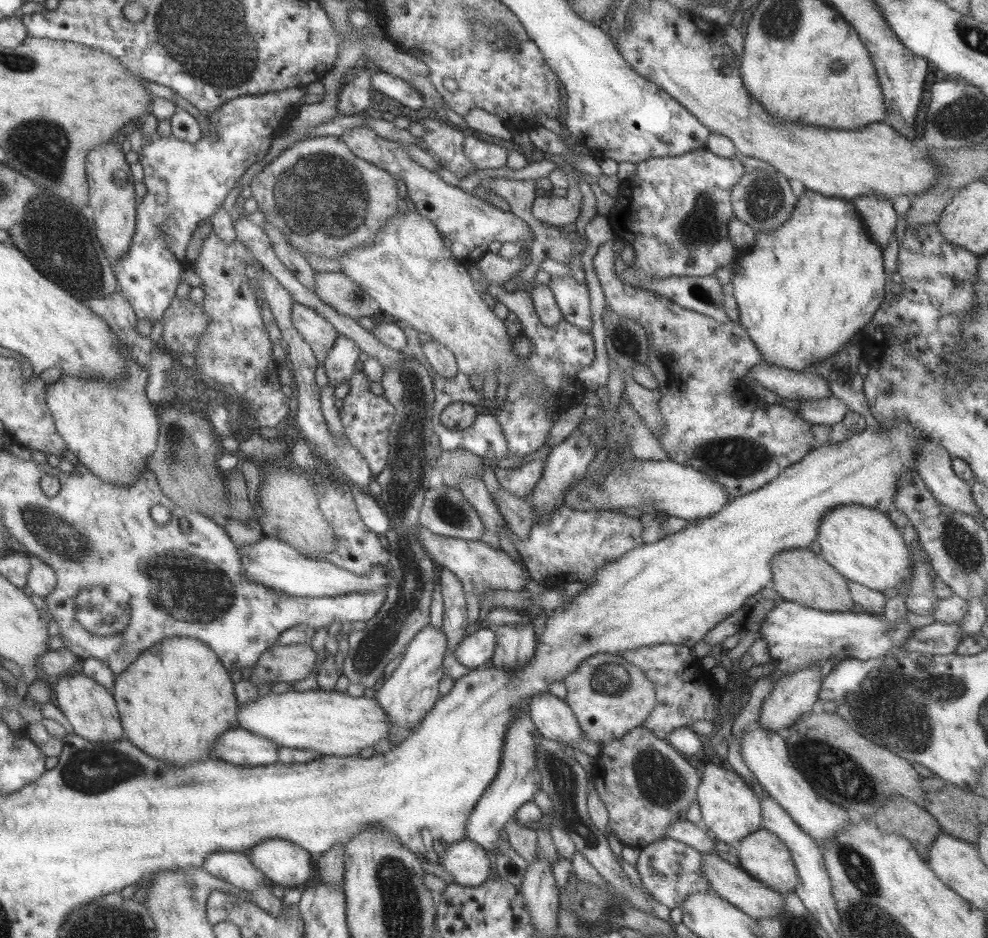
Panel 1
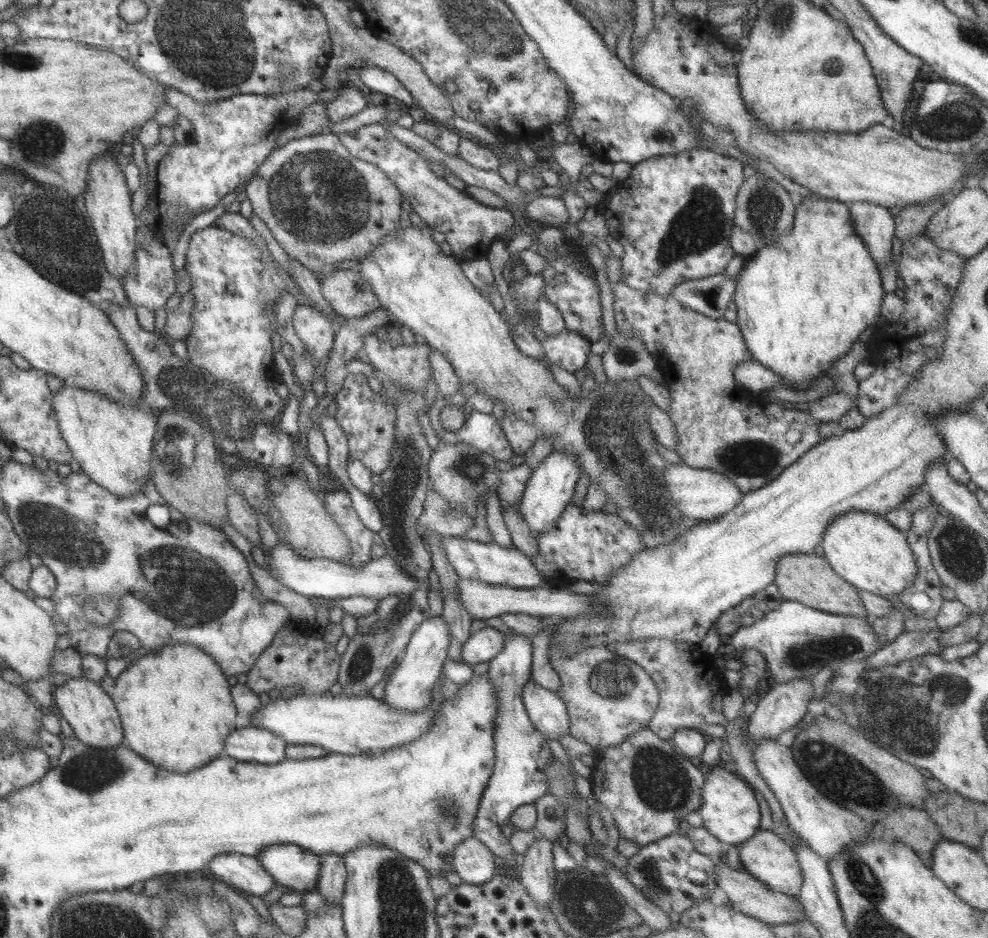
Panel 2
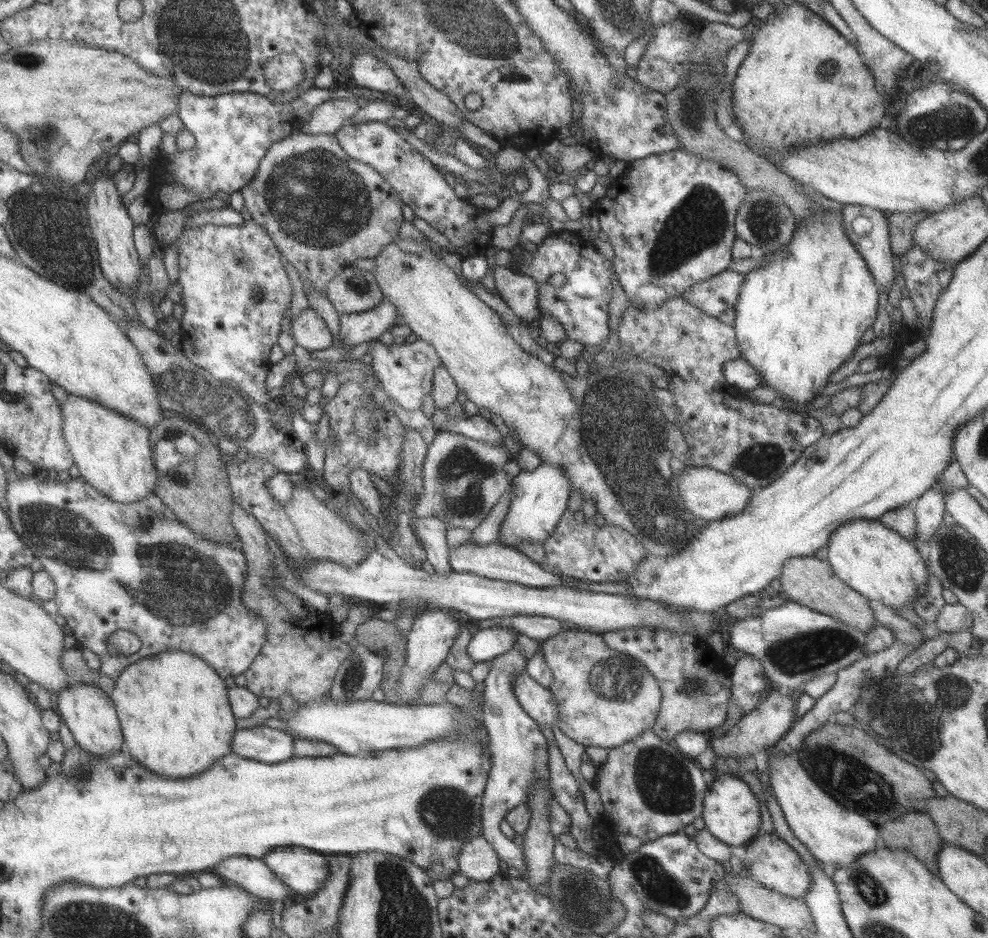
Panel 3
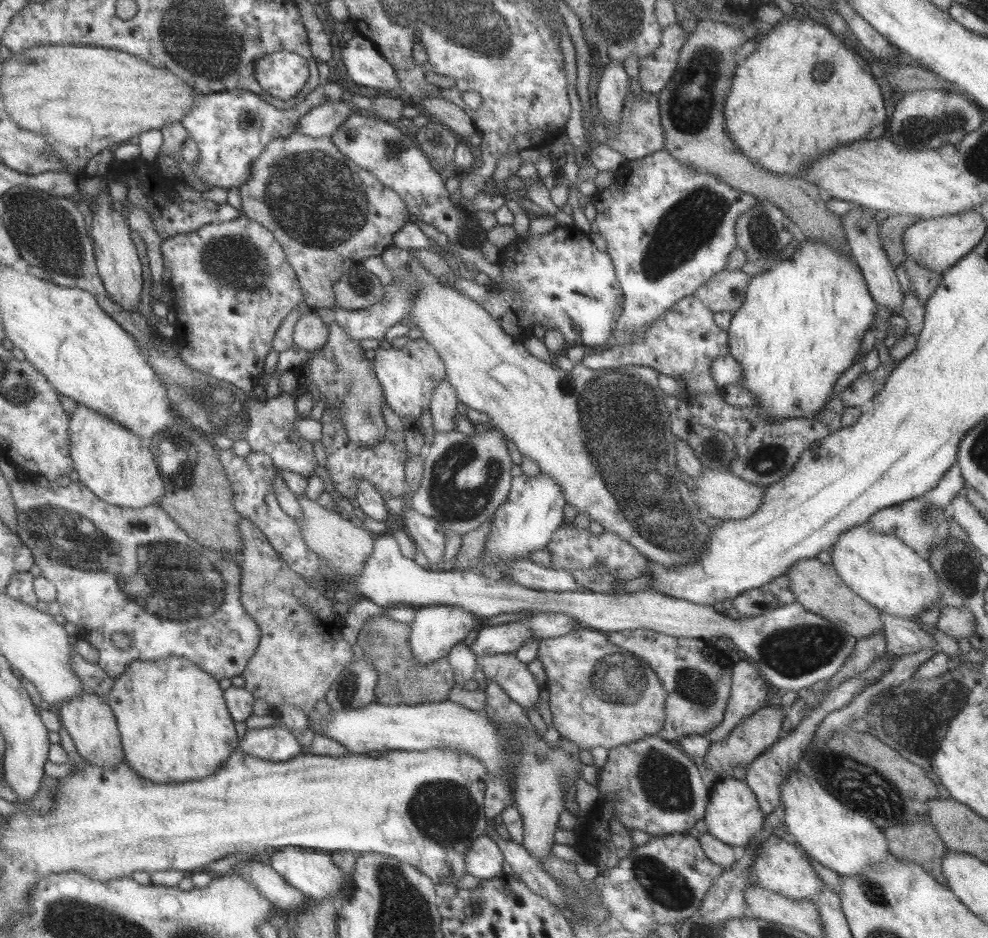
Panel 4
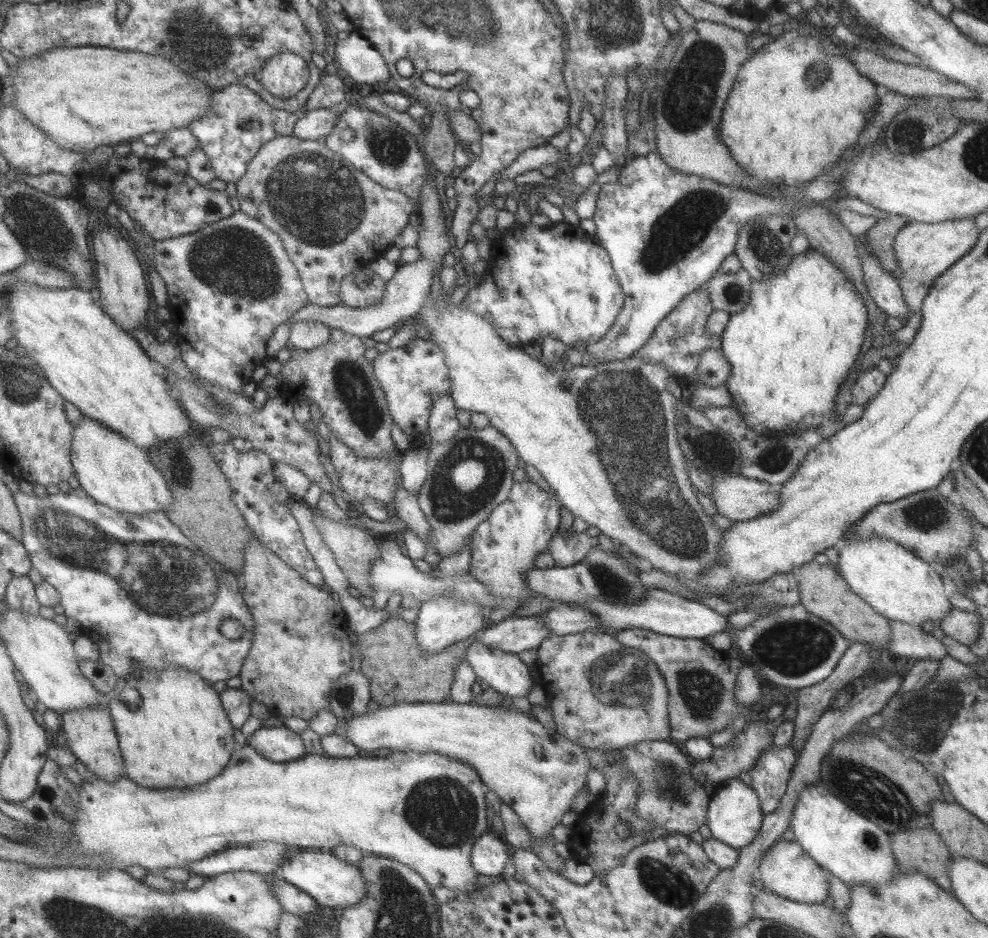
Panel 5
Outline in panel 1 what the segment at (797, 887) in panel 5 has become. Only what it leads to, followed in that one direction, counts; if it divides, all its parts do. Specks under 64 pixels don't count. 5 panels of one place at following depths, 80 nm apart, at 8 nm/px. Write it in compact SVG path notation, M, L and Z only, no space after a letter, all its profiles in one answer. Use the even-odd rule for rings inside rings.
M767 829L756 830L740 840L739 851L736 854L741 868L765 887L782 895L791 893L795 889L798 877L791 853L781 839Z

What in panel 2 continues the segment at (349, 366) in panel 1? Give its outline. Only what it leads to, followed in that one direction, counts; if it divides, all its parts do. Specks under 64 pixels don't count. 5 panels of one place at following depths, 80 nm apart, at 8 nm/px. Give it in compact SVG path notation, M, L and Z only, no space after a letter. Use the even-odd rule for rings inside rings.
M380 307L359 318L346 318L345 324L335 331L332 349L324 362L325 394L329 395L329 398L342 387L347 374L346 365L353 359L353 354L362 350L363 339L367 335L373 335L373 329L391 325L388 322L389 317Z

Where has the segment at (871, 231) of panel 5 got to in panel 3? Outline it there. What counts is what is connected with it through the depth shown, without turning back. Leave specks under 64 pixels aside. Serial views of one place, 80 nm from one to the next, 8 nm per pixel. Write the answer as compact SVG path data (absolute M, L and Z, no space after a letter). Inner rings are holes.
M895 212L887 219L887 232L889 233L889 248L892 256L900 258L912 247L912 232L916 222L924 219L929 212Z

